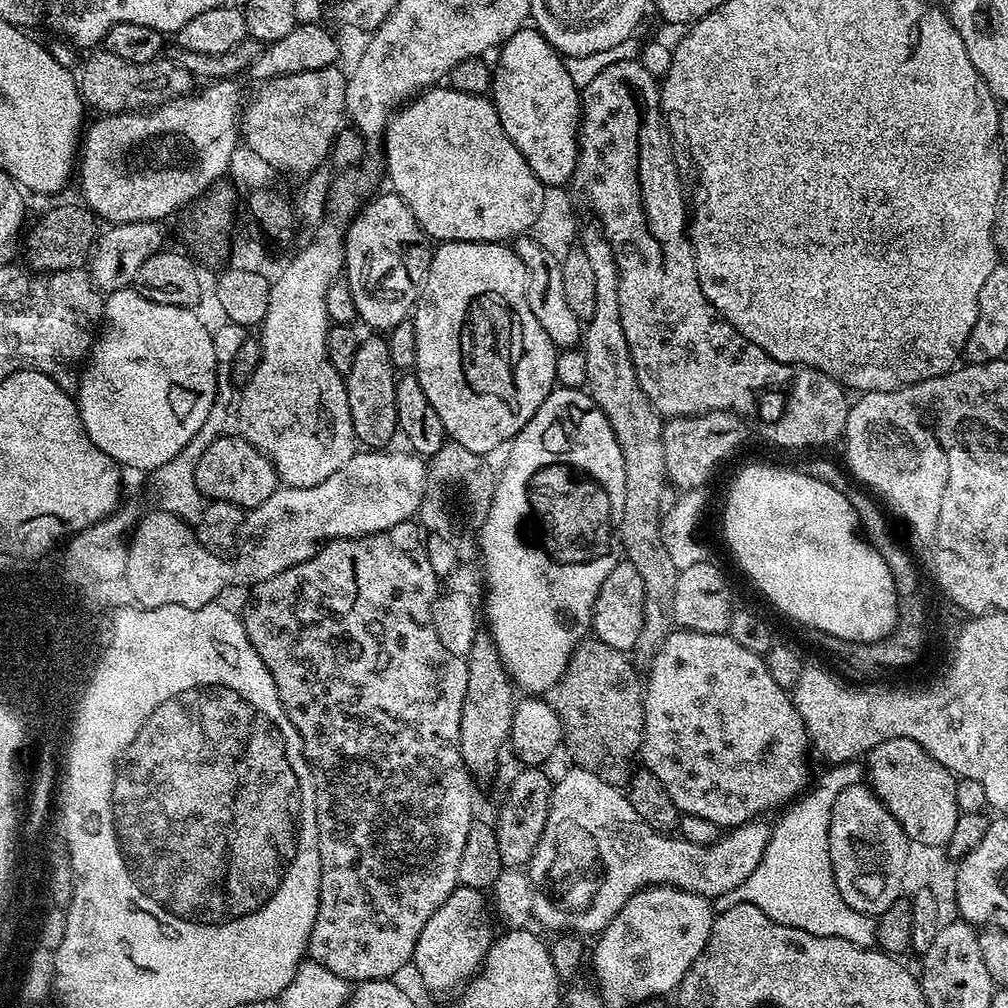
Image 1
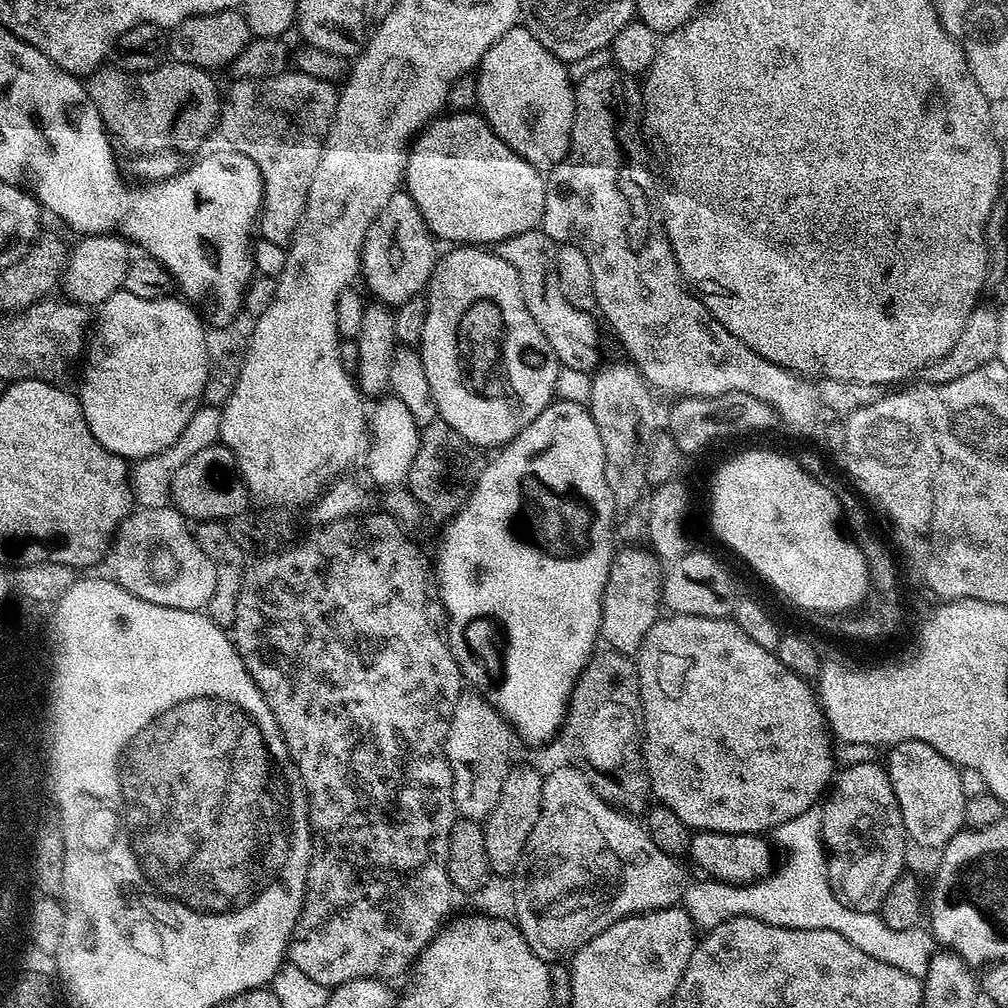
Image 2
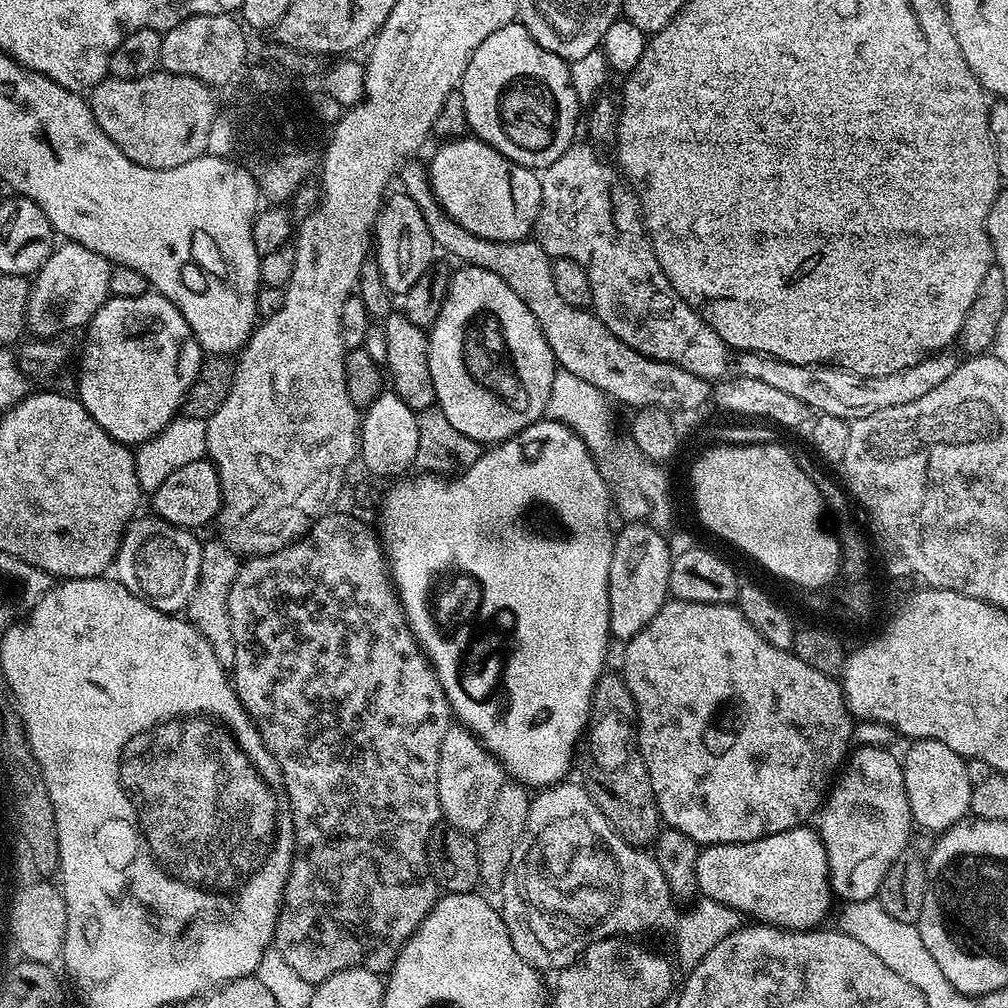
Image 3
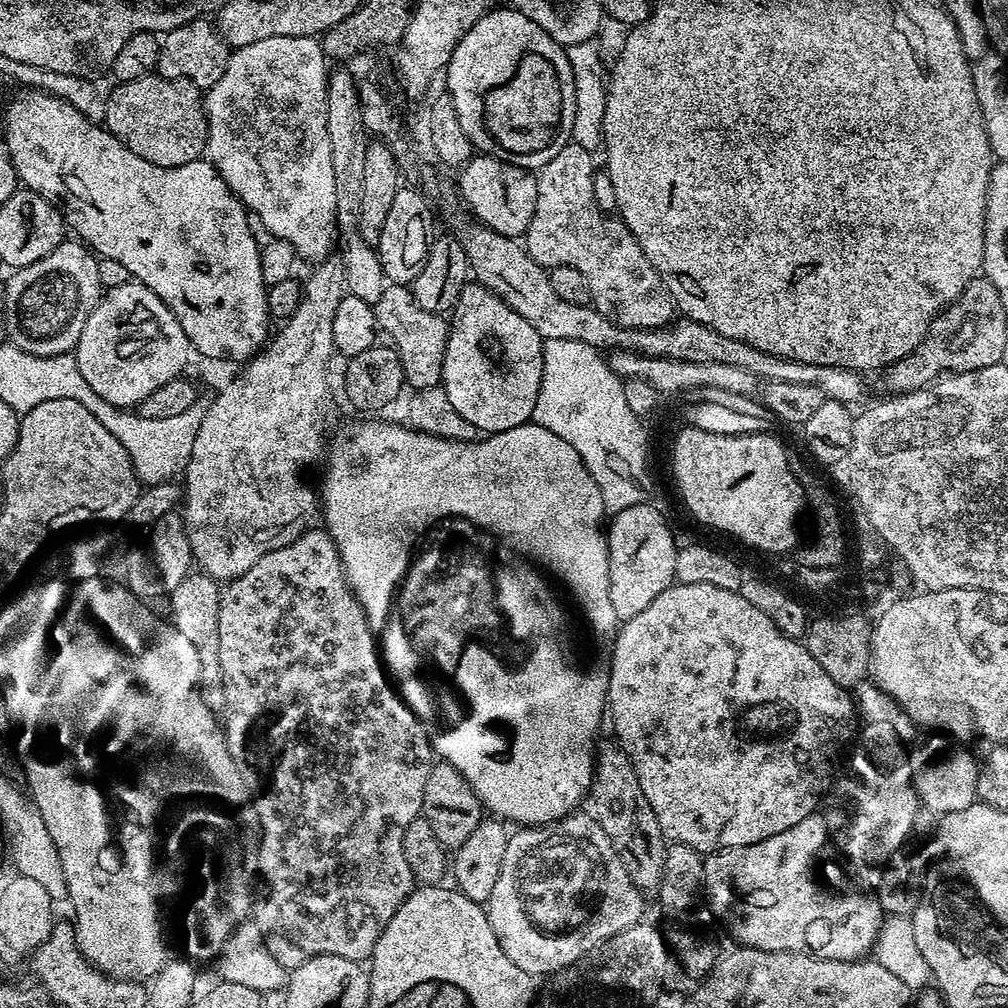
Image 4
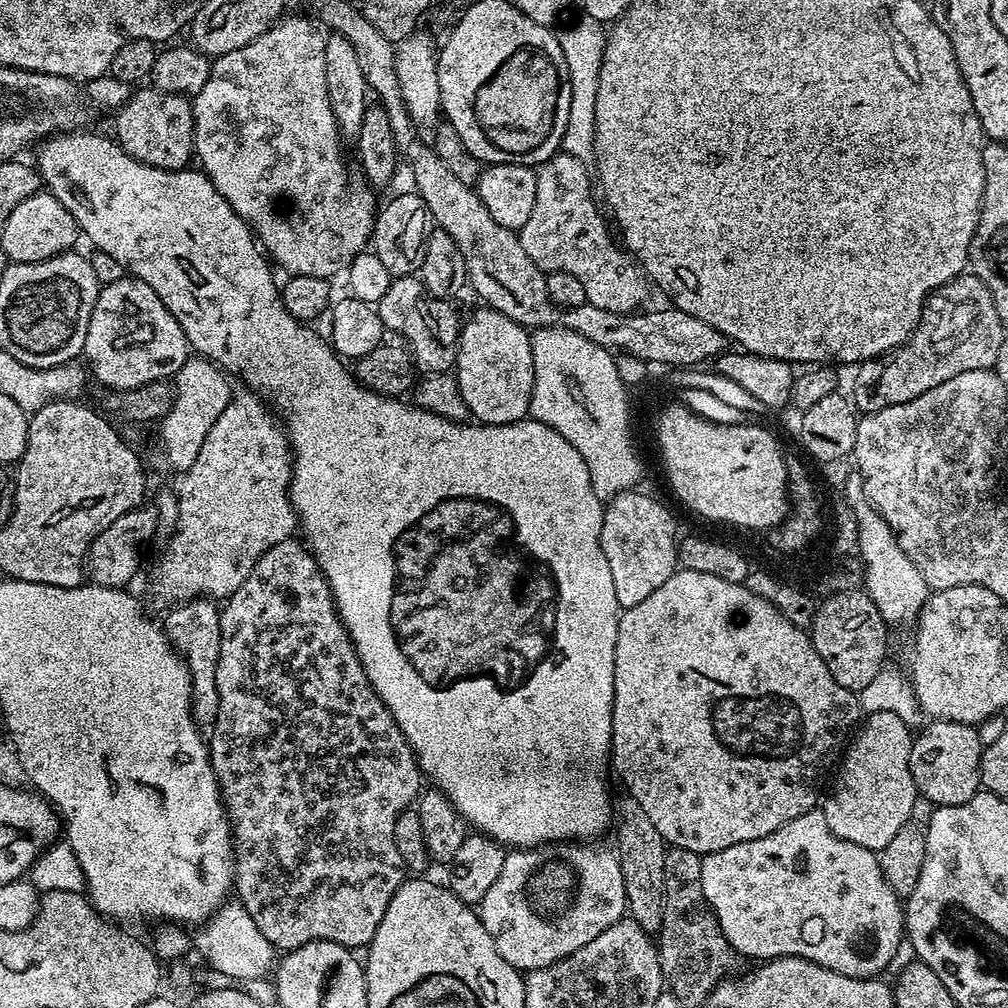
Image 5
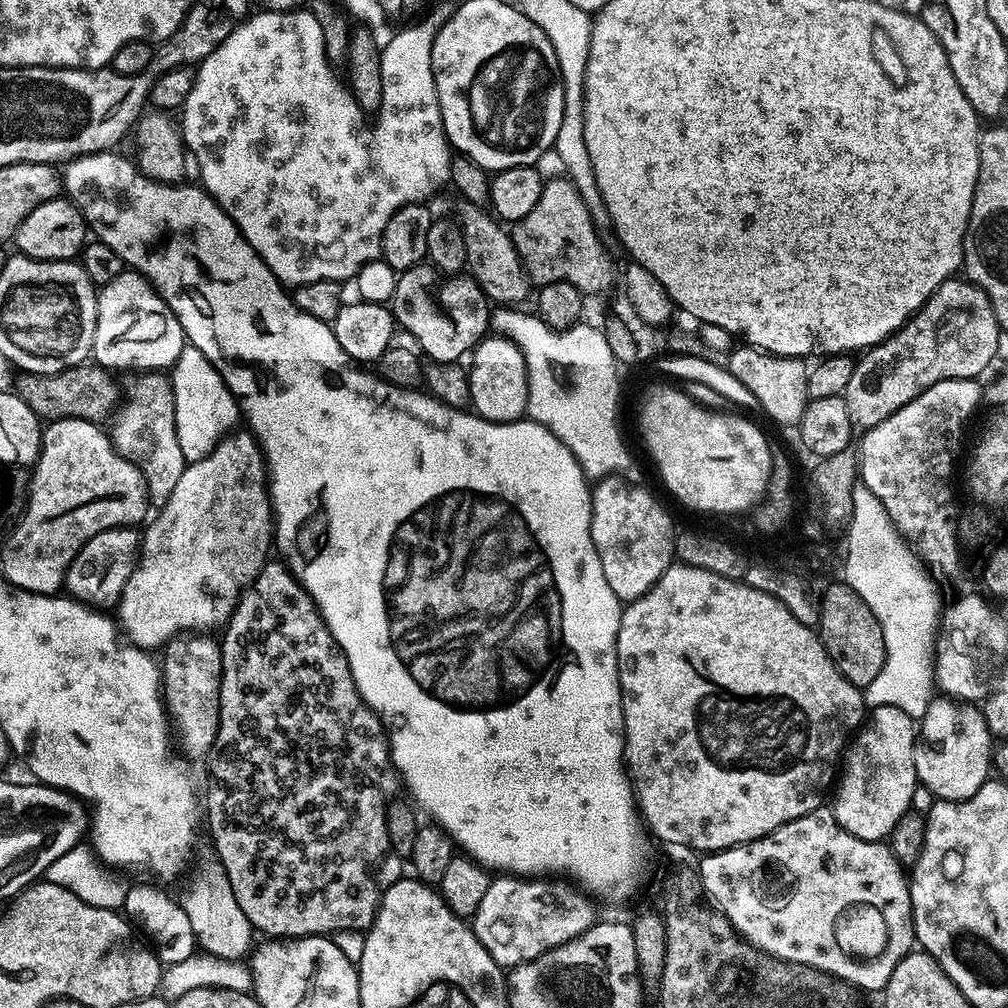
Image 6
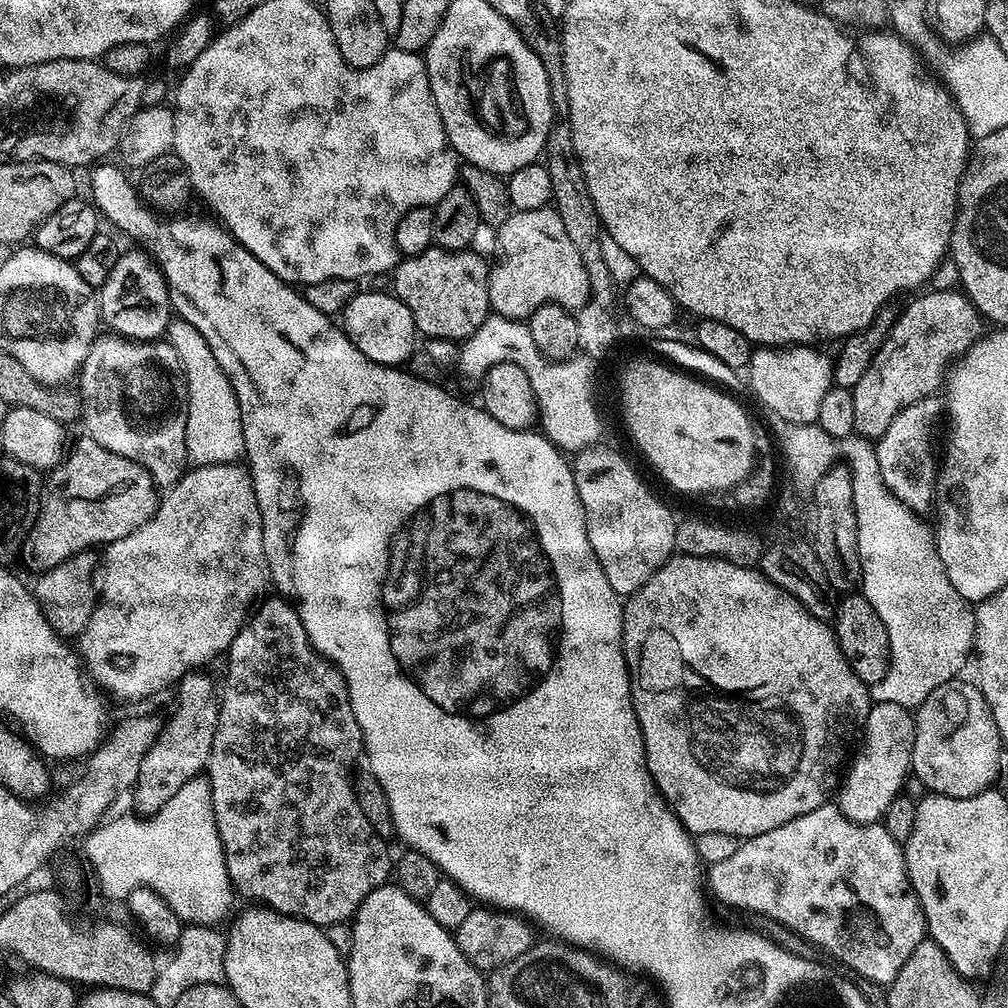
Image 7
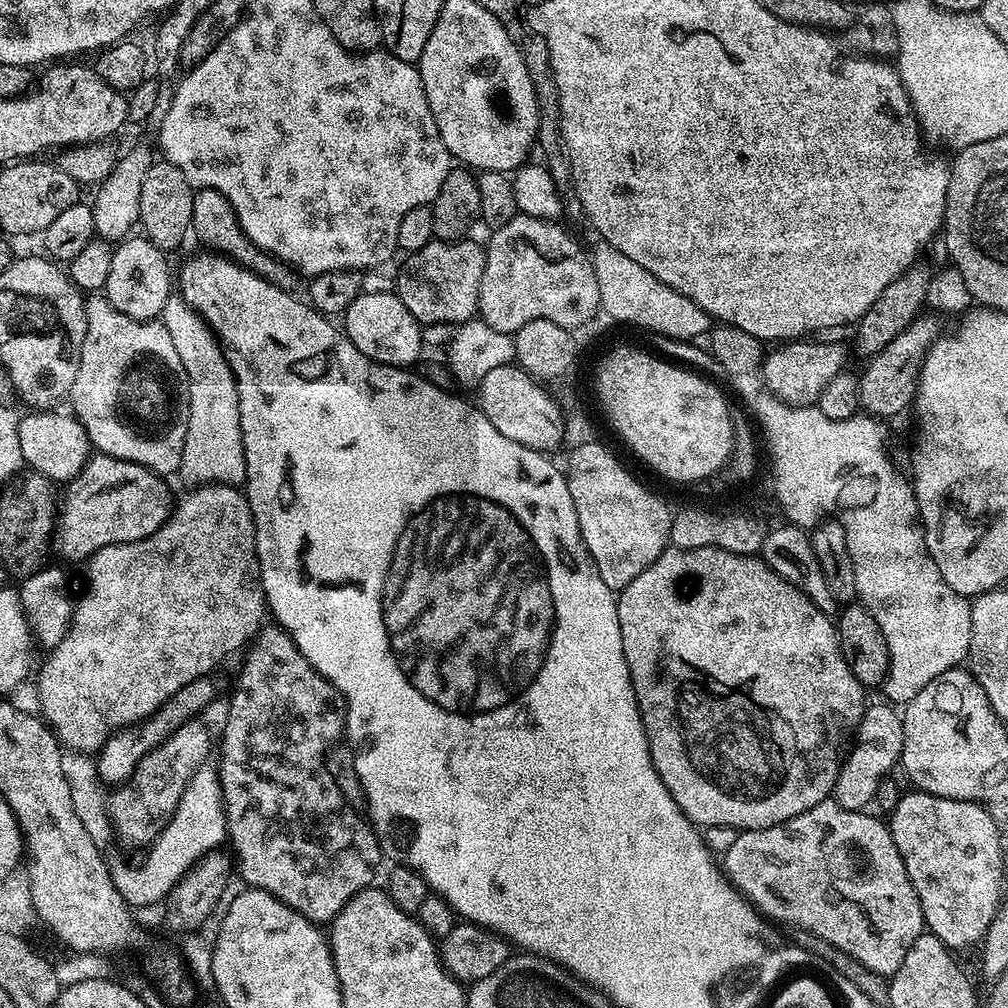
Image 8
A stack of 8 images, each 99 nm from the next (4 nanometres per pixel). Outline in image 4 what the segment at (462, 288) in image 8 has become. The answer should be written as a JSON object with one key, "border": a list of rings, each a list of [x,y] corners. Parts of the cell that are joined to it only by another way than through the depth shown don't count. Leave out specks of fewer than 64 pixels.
{"border":[[[389,283],[382,290],[382,296],[374,305],[376,326],[381,333],[389,336],[391,343],[400,354],[404,367],[404,379],[409,389],[429,388],[444,379],[444,355],[448,345],[450,324],[441,313],[422,310],[412,296],[411,287]]]}

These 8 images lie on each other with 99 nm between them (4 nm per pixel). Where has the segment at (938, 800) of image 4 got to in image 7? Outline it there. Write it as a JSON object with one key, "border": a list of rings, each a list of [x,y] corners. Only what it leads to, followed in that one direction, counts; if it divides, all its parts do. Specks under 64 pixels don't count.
{"border":[[[959,678],[947,680],[914,712],[916,733],[912,772],[937,796],[970,798],[993,787],[1000,772],[1001,738],[986,698]]]}

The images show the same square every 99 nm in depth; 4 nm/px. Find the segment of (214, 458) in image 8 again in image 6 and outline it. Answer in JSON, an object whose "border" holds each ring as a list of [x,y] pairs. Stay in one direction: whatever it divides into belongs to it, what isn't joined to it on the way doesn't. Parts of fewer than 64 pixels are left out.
{"border":[[[185,343],[182,354],[178,354],[170,369],[170,379],[174,390],[174,422],[178,446],[182,446],[185,461],[193,464],[206,458],[206,454],[213,452],[220,441],[237,427],[241,419],[240,405],[210,358],[206,358],[202,350],[190,343]]]}

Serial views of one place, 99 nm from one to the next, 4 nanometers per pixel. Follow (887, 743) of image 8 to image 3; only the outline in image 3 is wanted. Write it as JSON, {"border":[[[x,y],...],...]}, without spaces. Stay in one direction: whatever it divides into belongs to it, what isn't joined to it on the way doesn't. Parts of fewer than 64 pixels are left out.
{"border":[[[864,746],[857,751],[855,749],[842,771],[835,777],[819,809],[819,816],[820,841],[828,851],[828,872],[835,895],[839,899],[841,896],[841,901],[844,902],[871,901],[871,896],[873,899],[879,893],[882,878],[886,878],[890,866],[894,866],[894,858],[906,851],[909,847],[908,839],[914,833],[914,821],[904,781],[904,766],[899,757],[878,746]]]}

